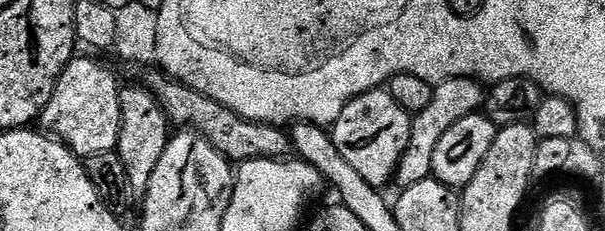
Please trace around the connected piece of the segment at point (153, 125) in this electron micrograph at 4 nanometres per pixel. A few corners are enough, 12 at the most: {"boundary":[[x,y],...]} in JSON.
{"boundary":[[140,84],[119,95],[116,153],[143,195],[171,136],[163,107]]}

